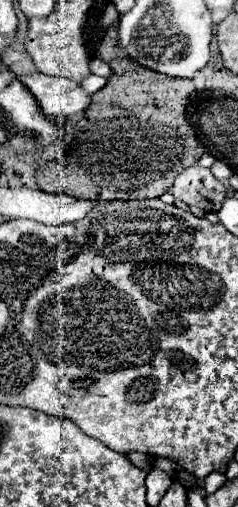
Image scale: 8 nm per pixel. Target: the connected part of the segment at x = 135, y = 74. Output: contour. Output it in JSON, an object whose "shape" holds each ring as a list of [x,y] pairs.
{"shape":[[[115,24],[103,36],[97,58],[107,62],[113,70],[109,82],[99,92],[91,94],[91,104],[85,110],[83,118],[77,122],[75,136],[63,156],[53,162],[37,162],[35,182],[39,190],[49,194],[67,194],[81,200],[143,200],[143,198],[159,198],[167,192],[179,172],[195,164],[205,148],[197,142],[193,128],[185,120],[185,106],[195,96],[195,86],[191,80],[171,80],[167,76],[159,76],[157,72],[147,72],[147,68],[139,68],[139,64],[131,64],[119,48],[115,48]]]}

